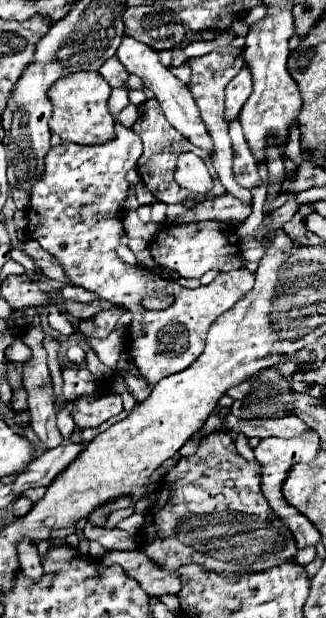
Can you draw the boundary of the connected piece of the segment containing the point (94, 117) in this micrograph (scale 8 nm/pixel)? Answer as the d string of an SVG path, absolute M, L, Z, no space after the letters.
M74 73L58 79L54 87L50 87L48 97L54 107L50 129L56 133L62 141L78 143L78 145L102 145L116 137L114 133L114 117L108 111L108 97L112 87L102 79L102 75L96 73Z

